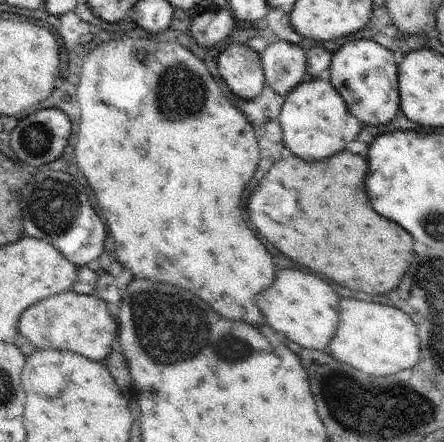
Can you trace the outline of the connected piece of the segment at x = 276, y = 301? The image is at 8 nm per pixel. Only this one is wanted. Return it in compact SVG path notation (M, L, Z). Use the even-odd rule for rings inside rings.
M282 270L278 272L274 284L257 294L254 302L262 312L264 321L276 332L282 332L304 348L327 351L328 342L332 340L340 320L339 300L334 288L318 276L300 270Z

